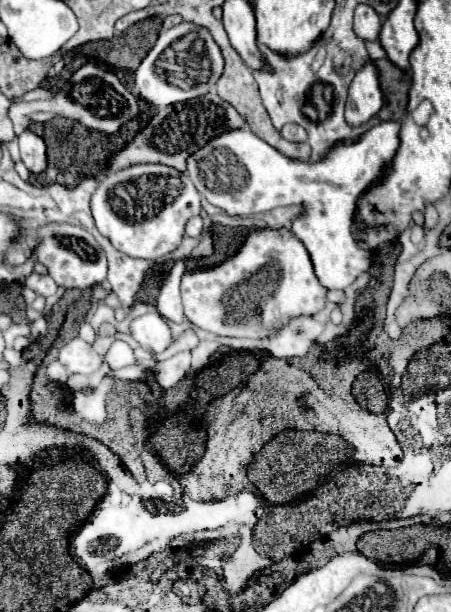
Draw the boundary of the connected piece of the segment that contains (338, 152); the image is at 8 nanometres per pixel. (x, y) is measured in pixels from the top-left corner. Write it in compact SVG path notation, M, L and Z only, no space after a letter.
M380 122L378 126L366 130L356 142L336 142L328 154L318 162L302 162L284 156L270 144L266 144L262 138L258 138L250 128L234 130L232 134L222 134L220 138L214 138L208 142L202 150L192 154L188 158L188 176L194 182L196 190L214 206L228 212L230 216L254 216L258 212L264 212L266 208L278 208L278 206L302 206L302 214L294 220L292 232L304 242L316 276L320 278L320 284L328 290L342 290L348 288L360 274L368 272L372 266L372 254L358 246L358 242L352 236L352 216L356 210L358 196L372 186L372 182L382 174L386 164L394 158L398 150L398 122Z

